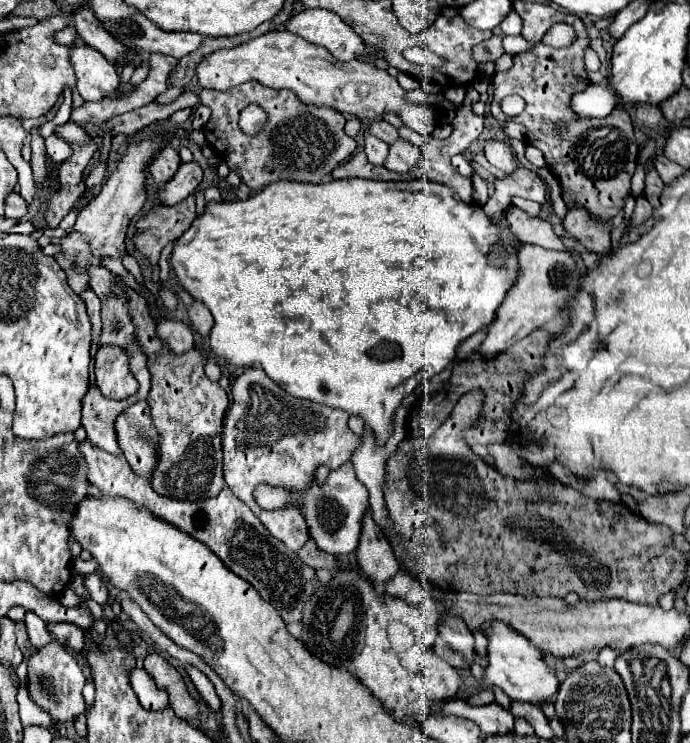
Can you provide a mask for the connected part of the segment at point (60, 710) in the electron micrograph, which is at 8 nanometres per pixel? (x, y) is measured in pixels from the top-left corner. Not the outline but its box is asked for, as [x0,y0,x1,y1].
[27,642,85,722]

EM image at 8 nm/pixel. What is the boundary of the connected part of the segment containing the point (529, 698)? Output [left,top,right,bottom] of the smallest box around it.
[485,624,559,706]

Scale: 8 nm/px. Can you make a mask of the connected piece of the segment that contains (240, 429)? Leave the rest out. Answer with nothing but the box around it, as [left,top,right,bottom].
[221,368,357,552]

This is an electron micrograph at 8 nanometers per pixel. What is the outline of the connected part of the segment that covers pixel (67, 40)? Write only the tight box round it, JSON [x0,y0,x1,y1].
[57,26,79,44]

